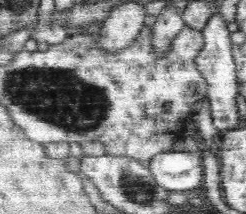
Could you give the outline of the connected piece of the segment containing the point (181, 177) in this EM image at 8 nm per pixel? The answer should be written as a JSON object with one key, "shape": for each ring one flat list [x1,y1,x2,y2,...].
{"shape":[[202,150,161,152,151,158,148,167,157,185,171,192,180,191,183,194,185,191,202,187]]}

